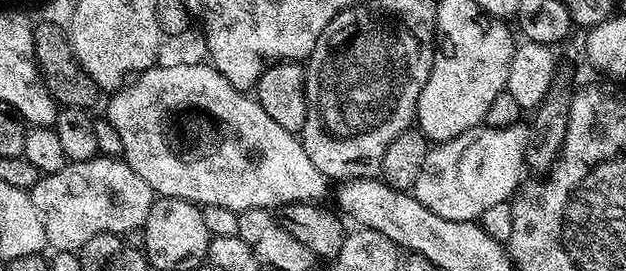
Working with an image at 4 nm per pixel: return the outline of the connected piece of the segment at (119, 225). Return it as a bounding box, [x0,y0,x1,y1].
[31,157,154,252]

